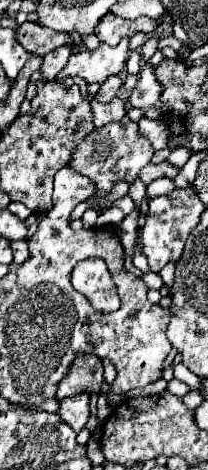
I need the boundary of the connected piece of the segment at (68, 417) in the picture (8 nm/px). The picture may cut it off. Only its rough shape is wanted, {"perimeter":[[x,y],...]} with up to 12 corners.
{"perimeter":[[88,393],[60,401],[60,419],[76,433],[90,417]]}

